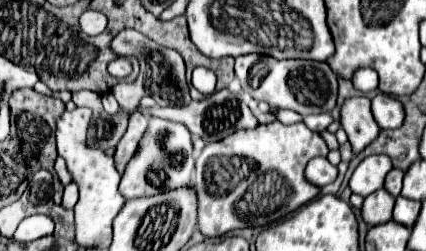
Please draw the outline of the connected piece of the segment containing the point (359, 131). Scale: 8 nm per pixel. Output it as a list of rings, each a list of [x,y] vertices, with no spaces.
[[[365,96],[347,98],[341,106],[341,128],[347,132],[353,154],[359,154],[367,144],[371,144],[377,134],[379,126],[371,114],[371,102]]]

